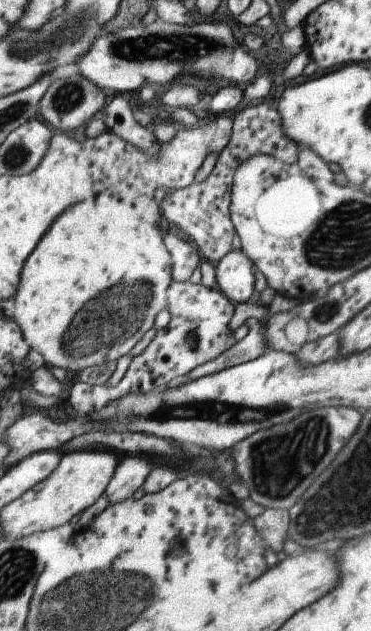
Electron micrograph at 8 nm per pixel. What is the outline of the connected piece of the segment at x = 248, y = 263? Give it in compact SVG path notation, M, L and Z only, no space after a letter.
M234 248L220 262L217 270L217 288L235 304L245 303L256 292L256 274L252 260L240 250Z

